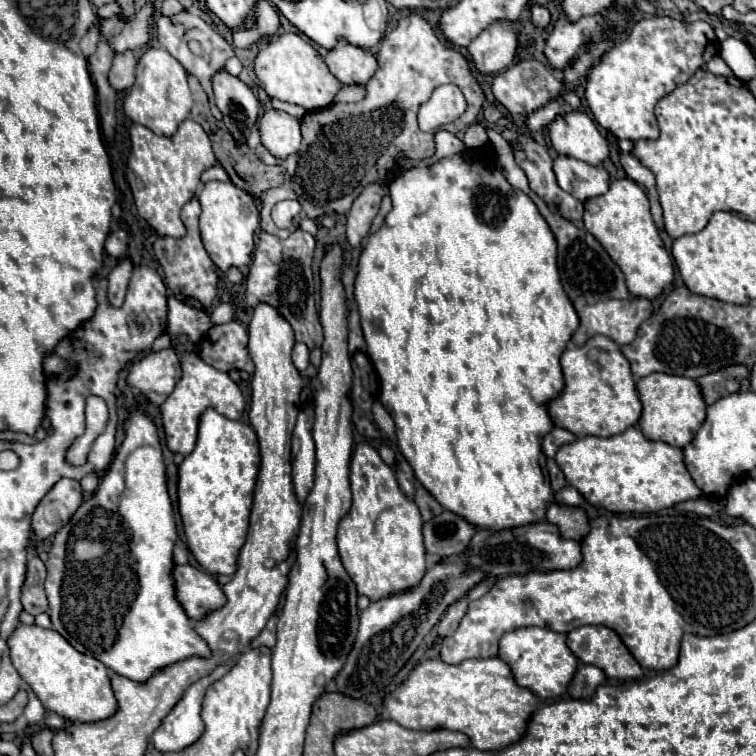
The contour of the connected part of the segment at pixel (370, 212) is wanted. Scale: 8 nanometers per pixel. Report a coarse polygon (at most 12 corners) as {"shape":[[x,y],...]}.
{"shape":[[375,183],[353,201],[347,241],[359,247],[379,213],[383,187]]}

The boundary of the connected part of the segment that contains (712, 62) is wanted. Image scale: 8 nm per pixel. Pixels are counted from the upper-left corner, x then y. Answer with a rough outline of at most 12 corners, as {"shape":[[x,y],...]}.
{"shape":[[721,57],[707,61],[707,69],[713,75],[733,77],[733,71]]}

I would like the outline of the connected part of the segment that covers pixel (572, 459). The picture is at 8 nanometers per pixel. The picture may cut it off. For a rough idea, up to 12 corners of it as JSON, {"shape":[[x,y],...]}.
{"shape":[[639,427],[555,459],[589,503],[655,513],[705,497],[683,449]]}

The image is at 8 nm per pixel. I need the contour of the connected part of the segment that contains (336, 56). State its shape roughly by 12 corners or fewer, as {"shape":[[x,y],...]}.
{"shape":[[347,39],[327,51],[343,85],[367,83],[377,69],[369,49]]}

